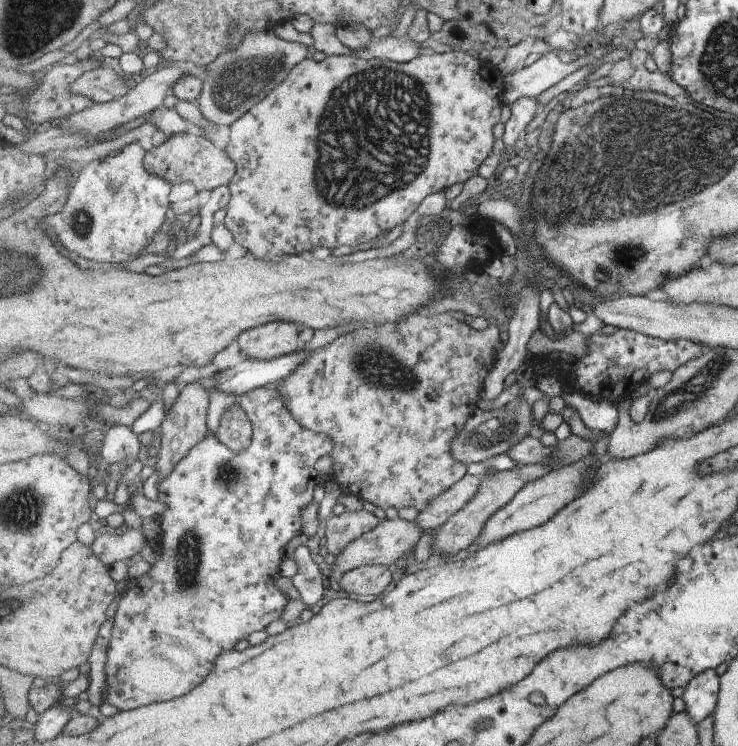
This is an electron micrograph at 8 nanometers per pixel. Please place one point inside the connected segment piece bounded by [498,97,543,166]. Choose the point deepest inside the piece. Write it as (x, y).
(523, 111)

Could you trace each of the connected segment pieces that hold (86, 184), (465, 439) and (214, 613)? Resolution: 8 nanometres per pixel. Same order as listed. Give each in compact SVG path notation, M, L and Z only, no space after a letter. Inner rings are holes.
M137 141L110 155L82 168L70 188L64 209L58 215L50 215L44 226L78 256L124 267L143 254L168 220L173 183L146 169L146 151Z
M513 400L500 410L484 411L476 410L470 416L466 425L458 432L458 437L452 442L452 455L456 461L469 464L469 462L483 462L495 455L502 455L531 432L533 423L539 423L532 418L533 404L529 402Z
M275 384L273 386L259 387L251 392L237 395L226 394L226 392L215 387L210 396L207 436L203 440L200 440L189 451L189 454L177 464L176 469L158 485L157 500L166 504L166 509L161 514L162 520L160 522L162 537L158 539L158 546L154 552L159 558L151 564L149 572L138 579L129 581L128 589L121 597L118 609L114 614L112 635L109 647L107 648L105 670L103 670L105 672L103 701L119 706L121 710L133 710L133 708L139 708L143 704L147 706L147 704L153 704L153 702L159 702L159 700L171 700L171 698L177 698L177 696L185 696L191 690L195 690L209 676L209 672L213 670L215 660L217 660L217 656L221 652L233 650L235 644L241 638L247 638L255 630L264 631L273 620L282 619L282 614L286 606L292 600L285 598L283 592L277 586L277 580L282 576L281 562L283 562L283 556L285 556L285 548L297 536L297 532L302 532L301 514L303 514L305 506L313 503L313 490L317 486L320 486L320 483L324 482L319 477L319 472L315 470L315 464L317 464L319 458L333 453L336 444L331 435L318 433L304 427L290 411L286 398L279 392L278 388L279 386ZM232 402L240 404L253 426L250 445L241 452L233 452L231 448L227 448L225 444L221 444L221 440L217 438L217 430L221 426L221 416L223 416L223 412L229 408Z

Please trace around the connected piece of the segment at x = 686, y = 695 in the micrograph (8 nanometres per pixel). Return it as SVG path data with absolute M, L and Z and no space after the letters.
M706 670L685 687L680 702L683 705L683 710L687 711L698 724L716 712L719 698L719 679L720 675L717 670Z

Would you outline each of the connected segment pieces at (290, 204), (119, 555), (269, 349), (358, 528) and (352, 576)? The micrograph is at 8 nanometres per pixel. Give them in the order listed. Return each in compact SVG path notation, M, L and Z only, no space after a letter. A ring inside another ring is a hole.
M455 51L450 53L420 54L406 63L398 63L387 59L365 59L357 55L326 57L317 62L312 58L302 60L290 77L267 98L264 98L255 110L239 117L229 128L231 129L230 145L227 154L235 158L237 176L231 181L231 197L227 215L223 224L231 232L234 240L244 247L248 254L253 254L262 261L278 262L282 256L303 255L303 252L327 246L361 246L365 242L376 241L391 228L405 223L417 212L420 204L430 194L451 188L455 182L467 182L479 174L483 162L491 156L495 144L495 124L501 122L503 114L504 77L497 67L489 65L471 54Z
M109 530L98 532L91 548L94 550L96 557L109 569L113 568L114 563L126 561L139 554L143 544L147 543L142 532L135 530L123 532L122 535L114 534Z
M275 321L244 332L237 340L243 353L246 352L253 359L269 360L301 349L302 341L296 324L287 321Z
M365 509L330 515L324 530L326 547L336 557L347 545L350 545L350 542L371 532L379 524L379 518Z
M367 565L338 577L335 584L346 593L357 596L381 596L393 582L393 572L387 565Z

